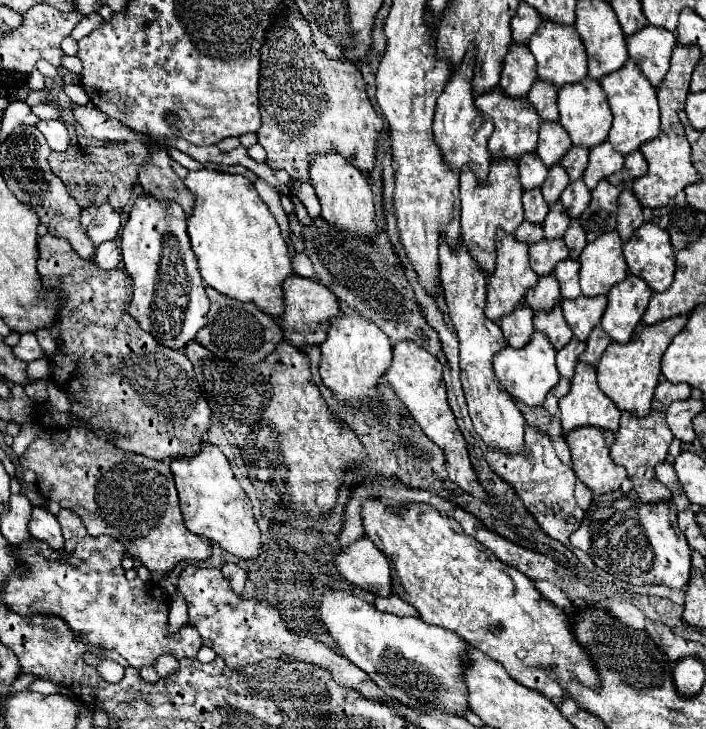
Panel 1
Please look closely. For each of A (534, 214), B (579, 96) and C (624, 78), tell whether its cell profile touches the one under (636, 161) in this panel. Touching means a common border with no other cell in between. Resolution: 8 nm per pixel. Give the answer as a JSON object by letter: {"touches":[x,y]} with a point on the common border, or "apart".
{"A":"apart","B":"apart","C":{"touches":[632,152]}}

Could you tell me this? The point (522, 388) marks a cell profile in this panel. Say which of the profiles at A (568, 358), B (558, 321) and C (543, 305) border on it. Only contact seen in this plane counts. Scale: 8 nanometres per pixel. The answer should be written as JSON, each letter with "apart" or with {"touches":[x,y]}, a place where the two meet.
{"A":{"touches":[556,366]},"B":{"touches":[547,339]},"C":"apart"}

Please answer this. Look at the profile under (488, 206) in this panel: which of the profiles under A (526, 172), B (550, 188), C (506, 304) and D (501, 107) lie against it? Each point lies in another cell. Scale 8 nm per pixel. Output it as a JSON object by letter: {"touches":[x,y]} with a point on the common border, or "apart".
{"A":{"touches":[518,177]},"B":"apart","C":{"touches":[496,250]},"D":{"touches":[504,160]}}

